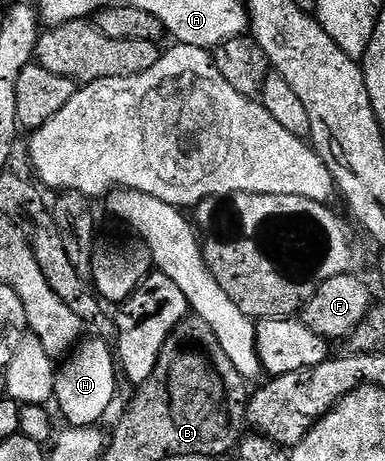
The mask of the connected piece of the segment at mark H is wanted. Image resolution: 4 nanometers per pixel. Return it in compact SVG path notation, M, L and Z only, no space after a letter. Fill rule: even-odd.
M101 336L93 337L90 339L87 337L59 365L54 376L53 401L58 402L58 410L66 417L65 425L67 427L97 427L99 425L98 421L109 412L110 405L114 402L114 393L118 390L120 374L116 369L115 351L107 339Z

